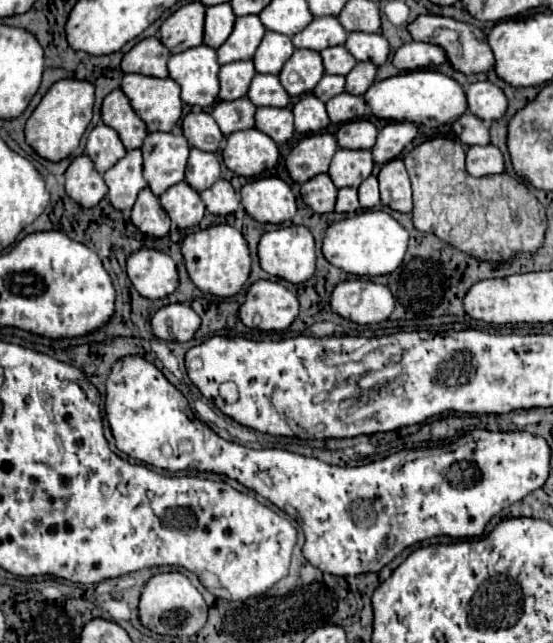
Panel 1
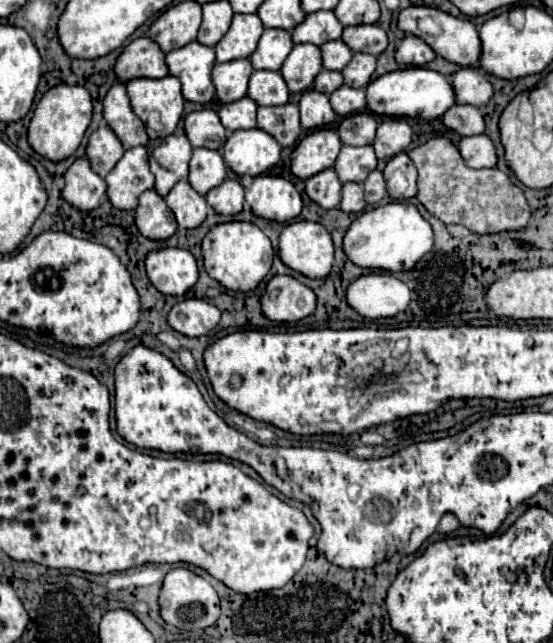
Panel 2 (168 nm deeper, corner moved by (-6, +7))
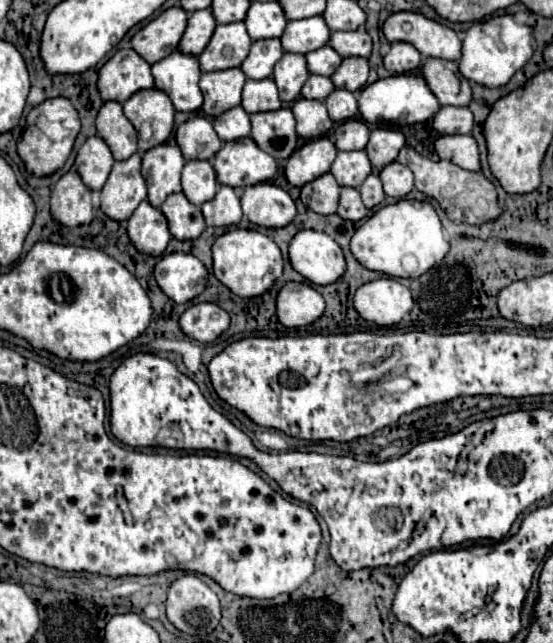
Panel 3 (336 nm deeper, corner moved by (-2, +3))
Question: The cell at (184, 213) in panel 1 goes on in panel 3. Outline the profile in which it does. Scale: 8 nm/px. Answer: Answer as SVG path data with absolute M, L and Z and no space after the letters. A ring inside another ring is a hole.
M181 192L171 194L163 202L161 212L165 214L169 222L169 232L175 240L197 240L205 230L201 208L191 204Z

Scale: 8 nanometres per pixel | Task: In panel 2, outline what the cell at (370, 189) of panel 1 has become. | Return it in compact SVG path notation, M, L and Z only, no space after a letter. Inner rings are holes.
M373 170L363 184L365 184L365 200L369 204L377 204L377 202L387 198L385 180L383 180L383 174L379 170Z

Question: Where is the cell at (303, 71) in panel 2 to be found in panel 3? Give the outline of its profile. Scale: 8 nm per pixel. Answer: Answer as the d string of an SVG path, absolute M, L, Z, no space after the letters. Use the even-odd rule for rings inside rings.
M285 52L273 68L273 80L279 88L279 98L283 102L297 100L307 76L309 76L309 70L307 70L305 56Z

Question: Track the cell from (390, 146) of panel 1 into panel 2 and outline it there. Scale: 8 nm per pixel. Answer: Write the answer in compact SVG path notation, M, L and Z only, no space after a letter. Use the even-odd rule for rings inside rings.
M403 118L385 120L377 128L377 138L373 142L377 158L391 158L399 152L403 152L411 144L413 130Z

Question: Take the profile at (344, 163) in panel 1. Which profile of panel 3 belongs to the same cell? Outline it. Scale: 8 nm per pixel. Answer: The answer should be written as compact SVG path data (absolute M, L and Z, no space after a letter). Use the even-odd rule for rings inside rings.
M363 150L361 152L339 152L331 166L331 174L339 182L339 186L359 188L363 180L371 174L371 162Z

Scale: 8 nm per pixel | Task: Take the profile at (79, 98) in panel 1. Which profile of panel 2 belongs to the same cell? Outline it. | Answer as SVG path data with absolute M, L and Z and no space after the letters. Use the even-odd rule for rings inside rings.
M57 84L51 90L47 90L41 98L41 102L37 104L31 124L29 124L29 144L31 148L45 156L47 160L59 162L69 158L81 144L83 134L91 122L91 114L93 114L93 102L91 102L91 94L87 88L79 86L79 84Z

